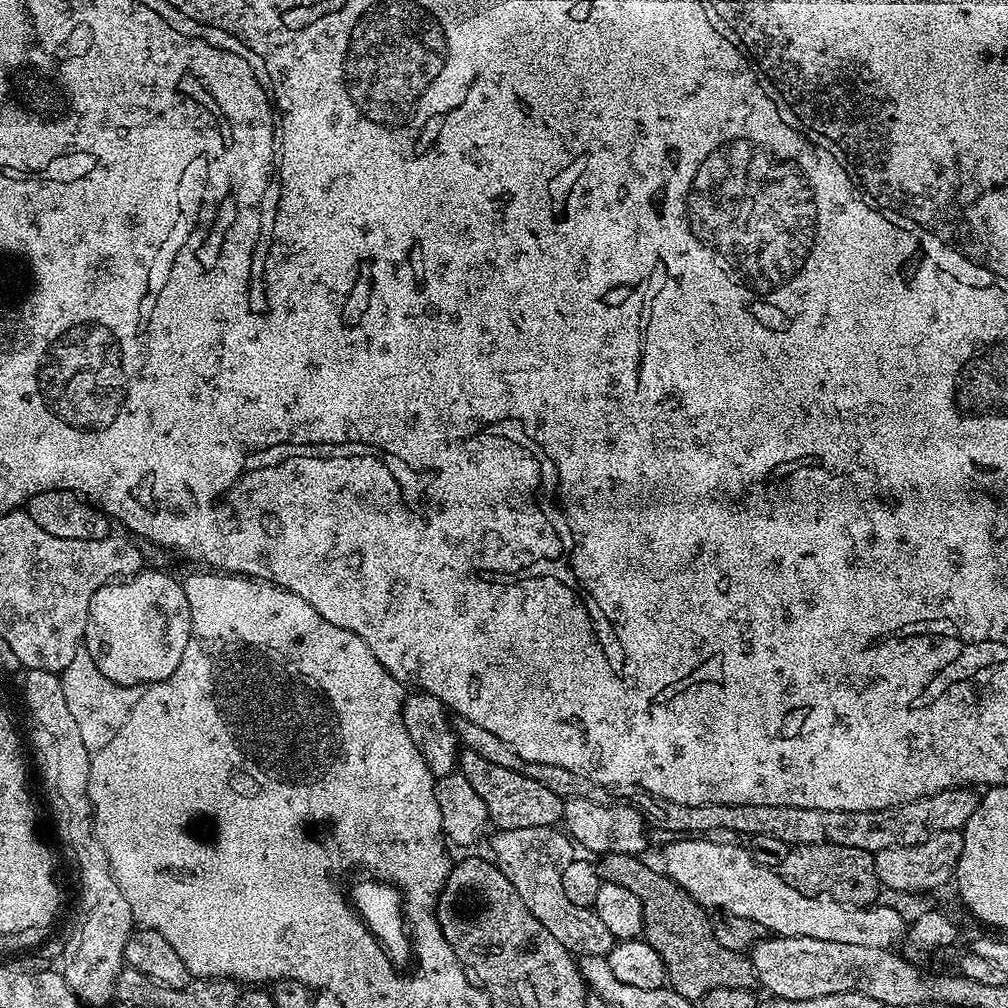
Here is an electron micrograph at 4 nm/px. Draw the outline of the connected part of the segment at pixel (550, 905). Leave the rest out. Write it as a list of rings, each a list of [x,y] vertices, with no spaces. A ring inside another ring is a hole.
[[[526,826],[522,830],[500,830],[492,840],[491,859],[510,878],[510,886],[518,890],[518,898],[526,902],[526,910],[562,942],[577,957],[603,956],[614,943],[610,930],[598,918],[596,911],[574,906],[562,890],[562,870],[574,859],[574,844],[559,827]]]

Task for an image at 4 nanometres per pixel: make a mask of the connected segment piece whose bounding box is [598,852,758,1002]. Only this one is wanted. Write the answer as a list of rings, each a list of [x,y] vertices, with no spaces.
[[[603,853],[599,857],[600,879],[605,884],[626,886],[630,894],[638,894],[644,915],[643,939],[648,941],[662,958],[668,975],[667,987],[673,988],[682,998],[700,1001],[710,990],[718,986],[738,986],[755,989],[758,981],[752,961],[743,952],[726,950],[712,933],[709,913],[697,904],[684,888],[679,888],[659,867],[643,864],[640,856]]]

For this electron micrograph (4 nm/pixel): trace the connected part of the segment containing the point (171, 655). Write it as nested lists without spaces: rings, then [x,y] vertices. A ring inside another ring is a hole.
[[[141,570],[134,576],[121,578],[99,588],[90,598],[88,621],[84,631],[83,647],[94,658],[94,666],[110,678],[110,682],[118,682],[127,688],[157,684],[174,670],[178,670],[178,662],[182,662],[182,654],[186,654],[186,642],[190,642],[192,623],[190,622],[190,602],[186,602],[184,585],[179,579],[167,576],[164,572],[148,572]]]

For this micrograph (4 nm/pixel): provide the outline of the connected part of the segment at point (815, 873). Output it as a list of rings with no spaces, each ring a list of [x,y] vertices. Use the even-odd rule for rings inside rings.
[[[798,844],[789,847],[786,862],[779,868],[782,879],[794,890],[807,896],[837,900],[840,904],[872,906],[881,899],[875,855],[854,846],[833,844]],[[880,896],[880,897],[879,897]]]

